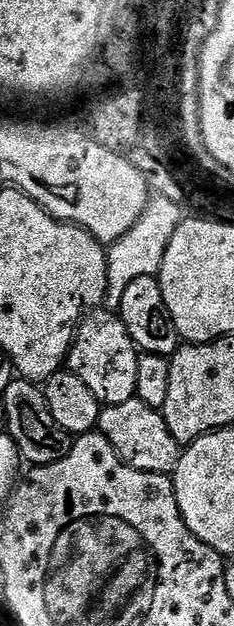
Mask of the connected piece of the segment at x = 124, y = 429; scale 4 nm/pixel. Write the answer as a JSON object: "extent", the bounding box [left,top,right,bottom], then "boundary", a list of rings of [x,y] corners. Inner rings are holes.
{"extent":[99,399,182,475],"boundary":[[[136,399],[104,406],[101,410],[99,431],[112,443],[113,450],[139,471],[169,475],[181,457],[182,446],[171,435],[164,412],[147,407],[147,403]]]}

